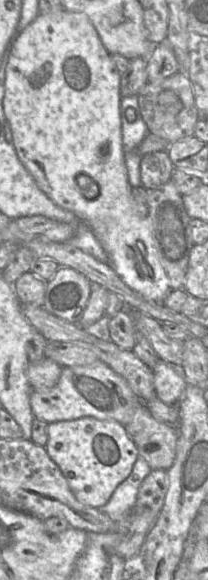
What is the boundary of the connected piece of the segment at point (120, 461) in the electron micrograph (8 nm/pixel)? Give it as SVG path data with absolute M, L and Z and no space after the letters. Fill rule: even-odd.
M86 416L53 422L47 426L47 435L44 448L59 467L75 498L94 508L101 508L109 501L117 486L130 475L139 457L136 445L124 426L111 419Z

